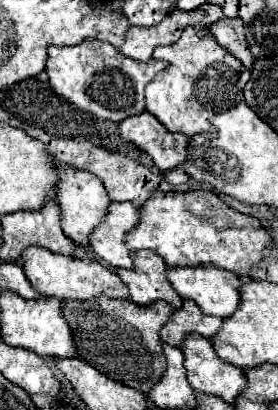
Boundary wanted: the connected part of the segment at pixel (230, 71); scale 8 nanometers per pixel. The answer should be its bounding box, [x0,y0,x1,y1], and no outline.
[146,26,250,136]

